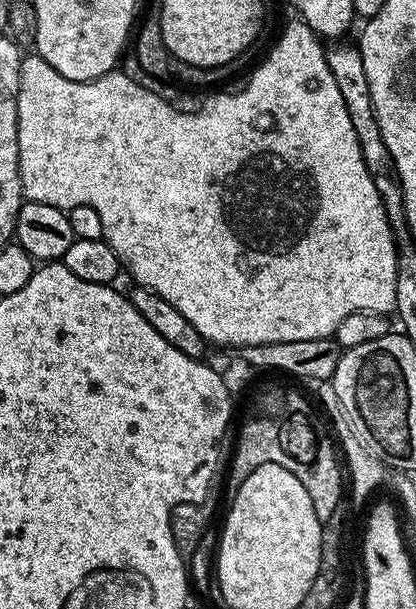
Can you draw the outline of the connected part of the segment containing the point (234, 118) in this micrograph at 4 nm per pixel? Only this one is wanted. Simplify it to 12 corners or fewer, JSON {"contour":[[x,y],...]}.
{"contour":[[315,31],[179,111],[21,58],[25,200],[209,344],[396,306]]}

